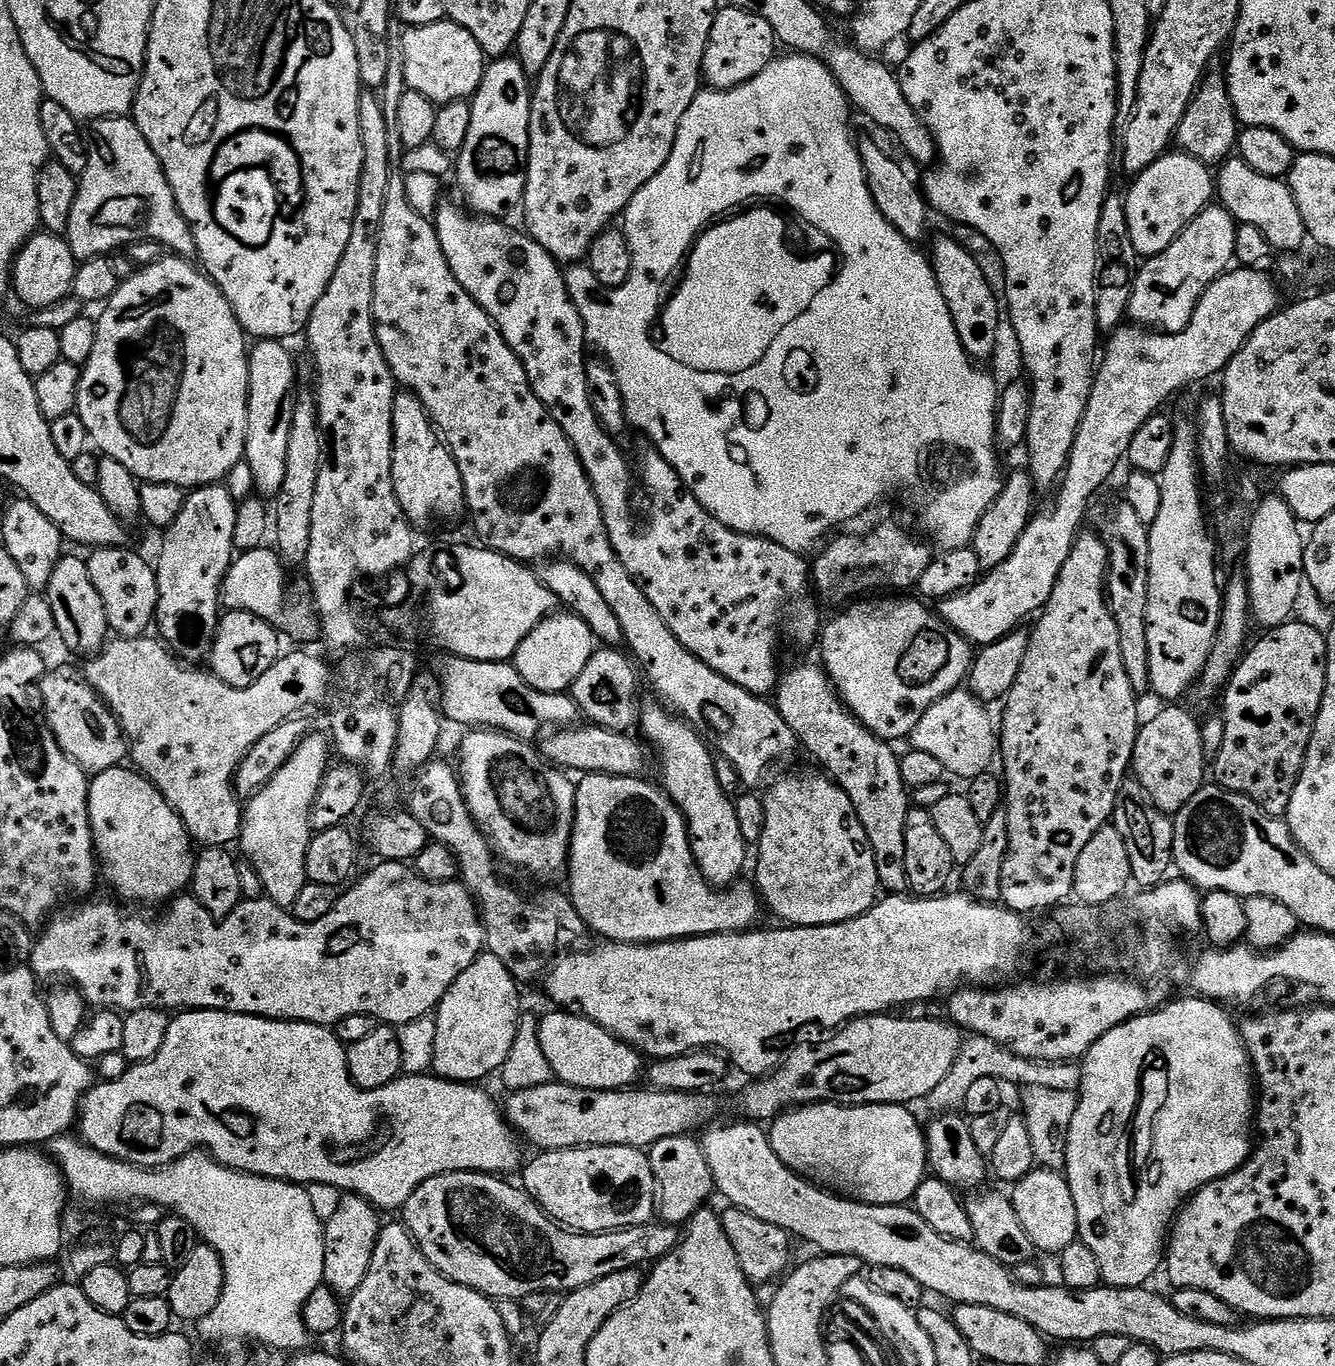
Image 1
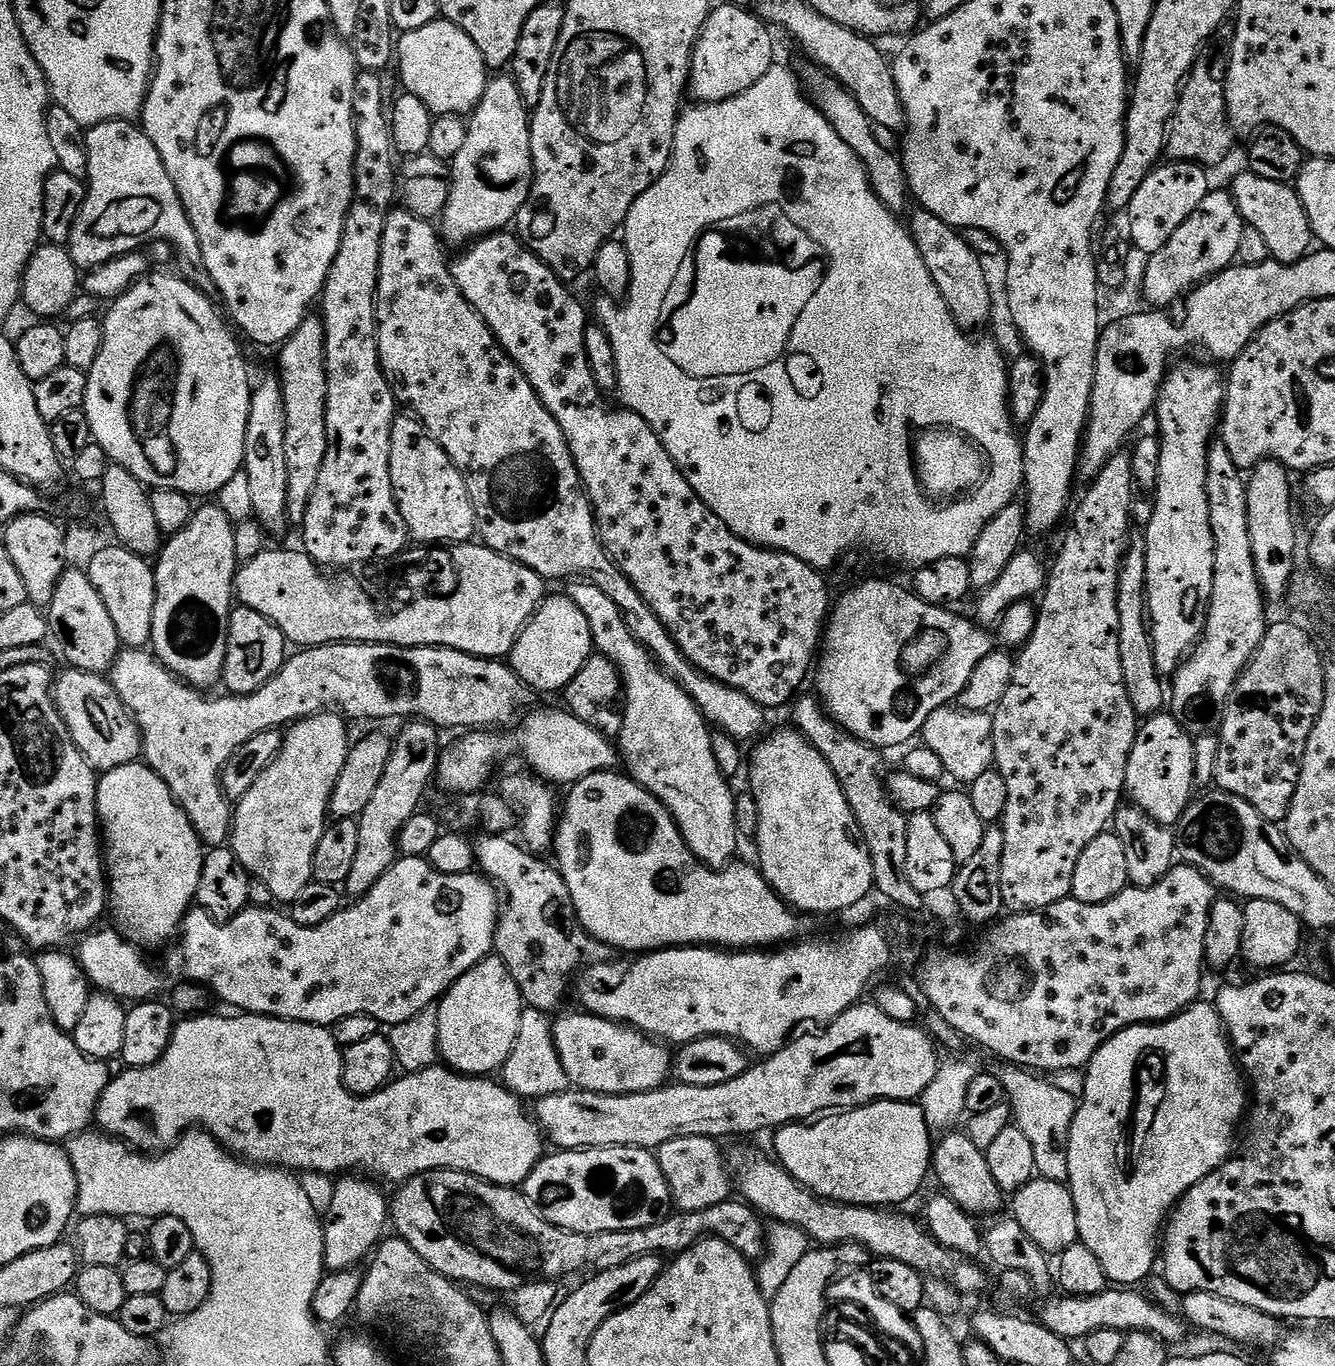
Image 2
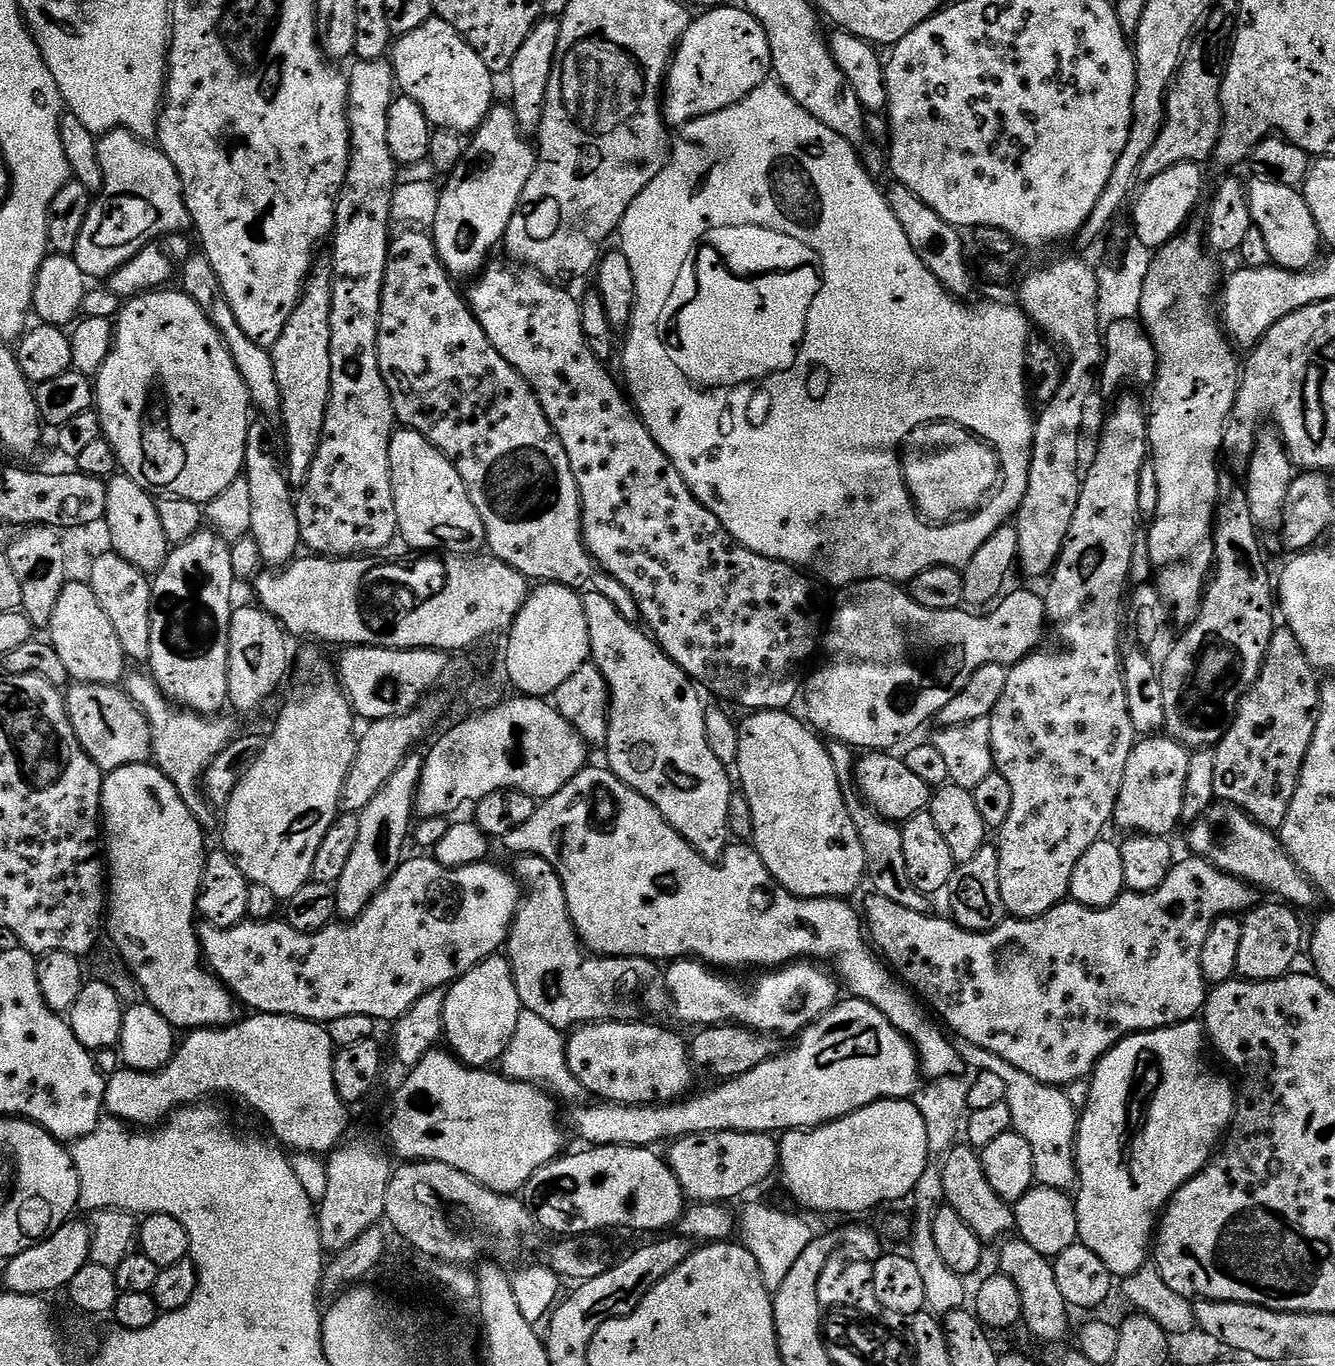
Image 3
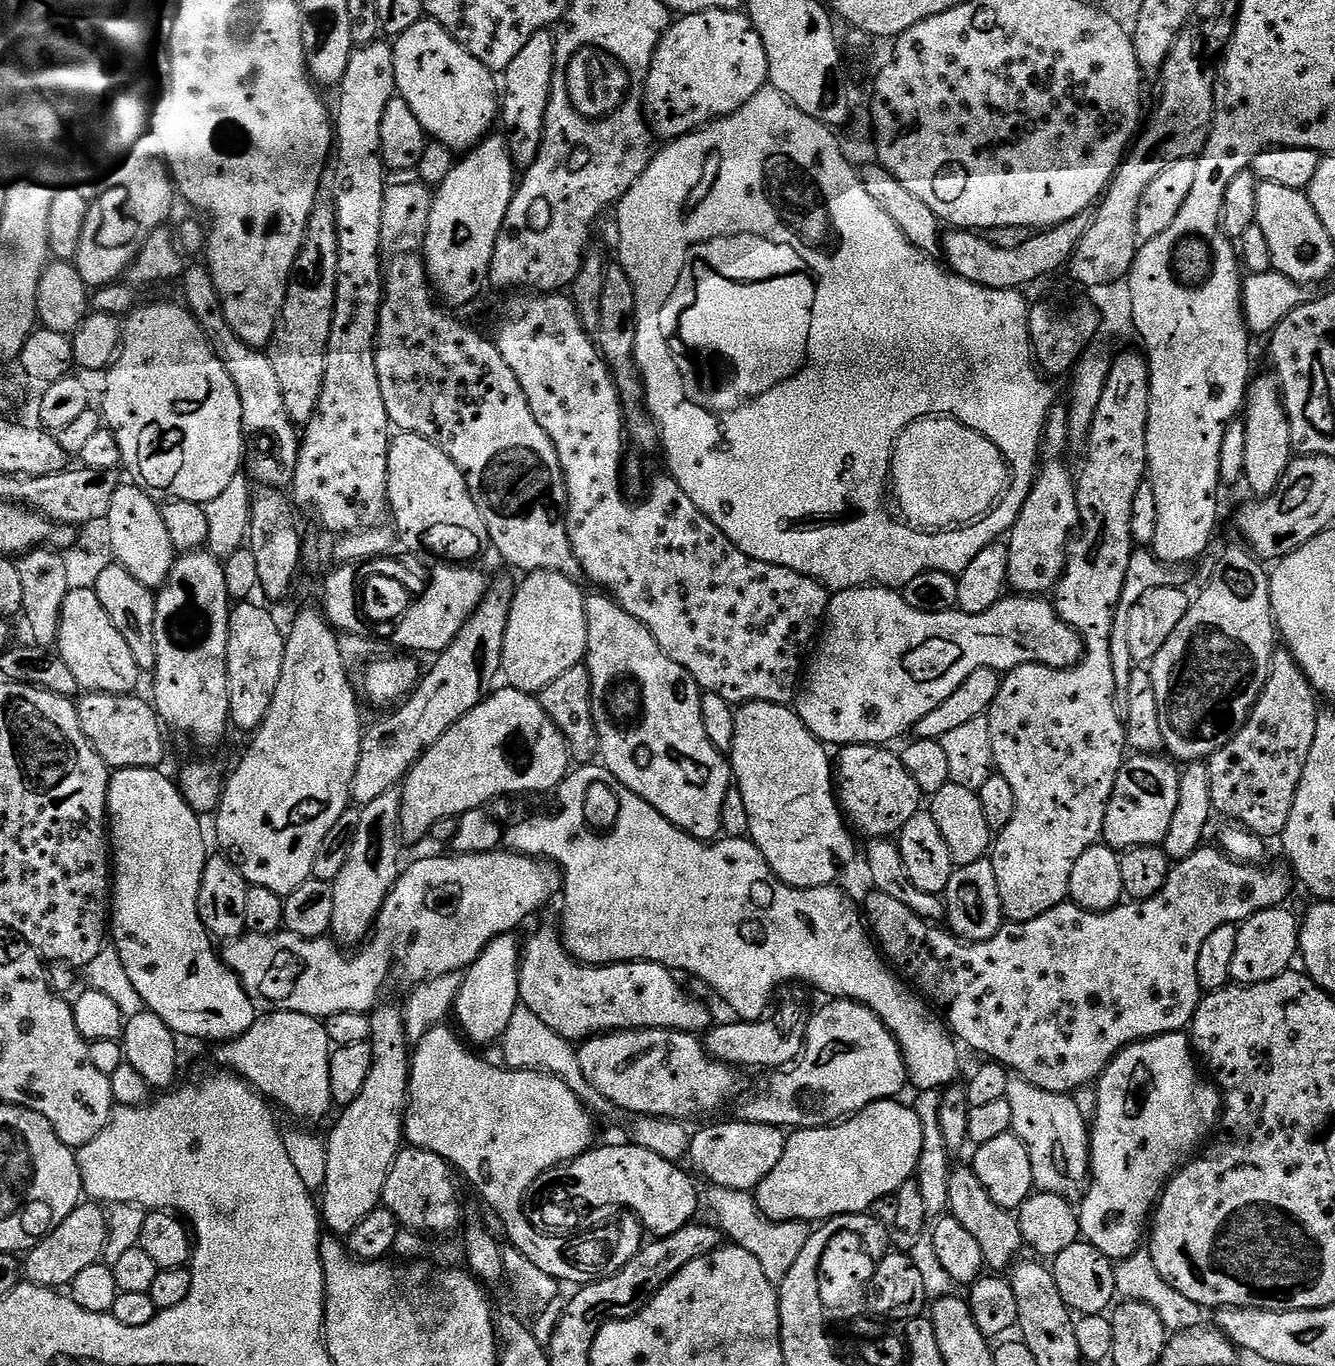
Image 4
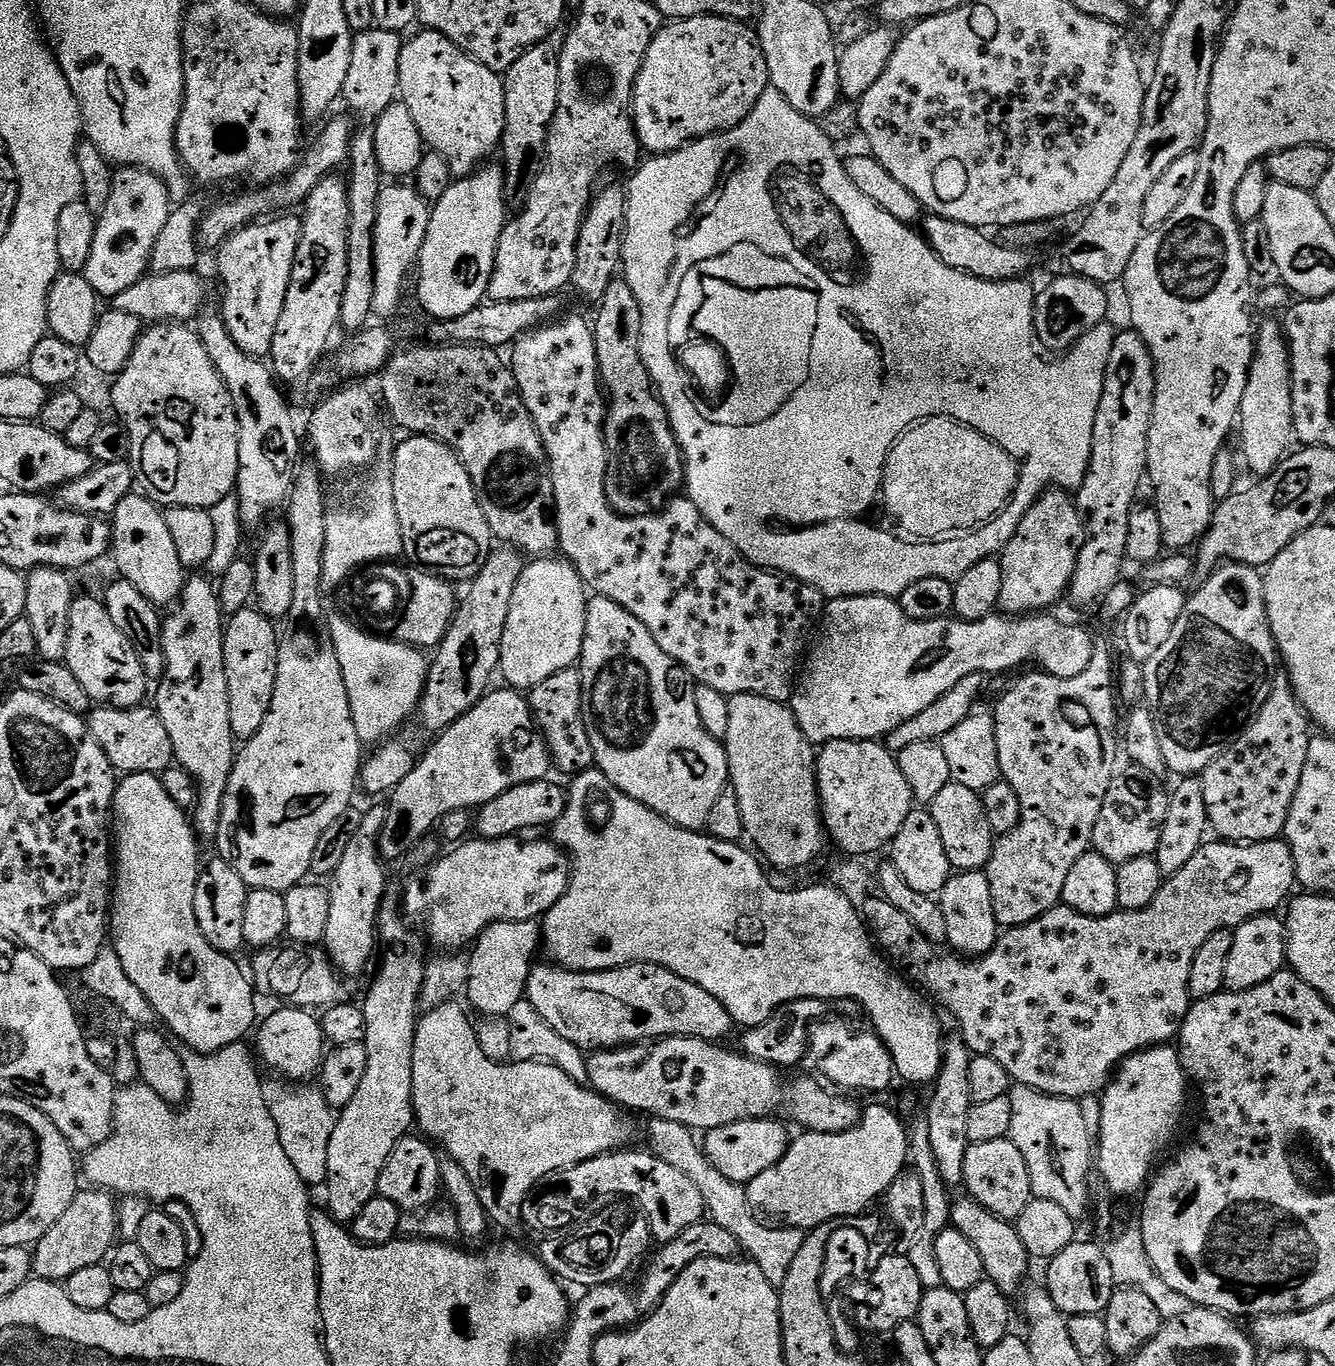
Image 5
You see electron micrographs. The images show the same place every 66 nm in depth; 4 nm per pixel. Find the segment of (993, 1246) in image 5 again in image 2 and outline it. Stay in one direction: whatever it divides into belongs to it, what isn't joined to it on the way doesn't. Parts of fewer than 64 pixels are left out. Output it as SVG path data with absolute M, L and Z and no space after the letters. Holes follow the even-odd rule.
M949 1130L935 1141L932 1150L932 1167L934 1180L941 1184L943 1195L954 1198L962 1210L979 1214L979 1212L996 1212L1005 1207L1006 1193L994 1182L994 1174L990 1174L990 1162L974 1142L970 1142L967 1131Z

